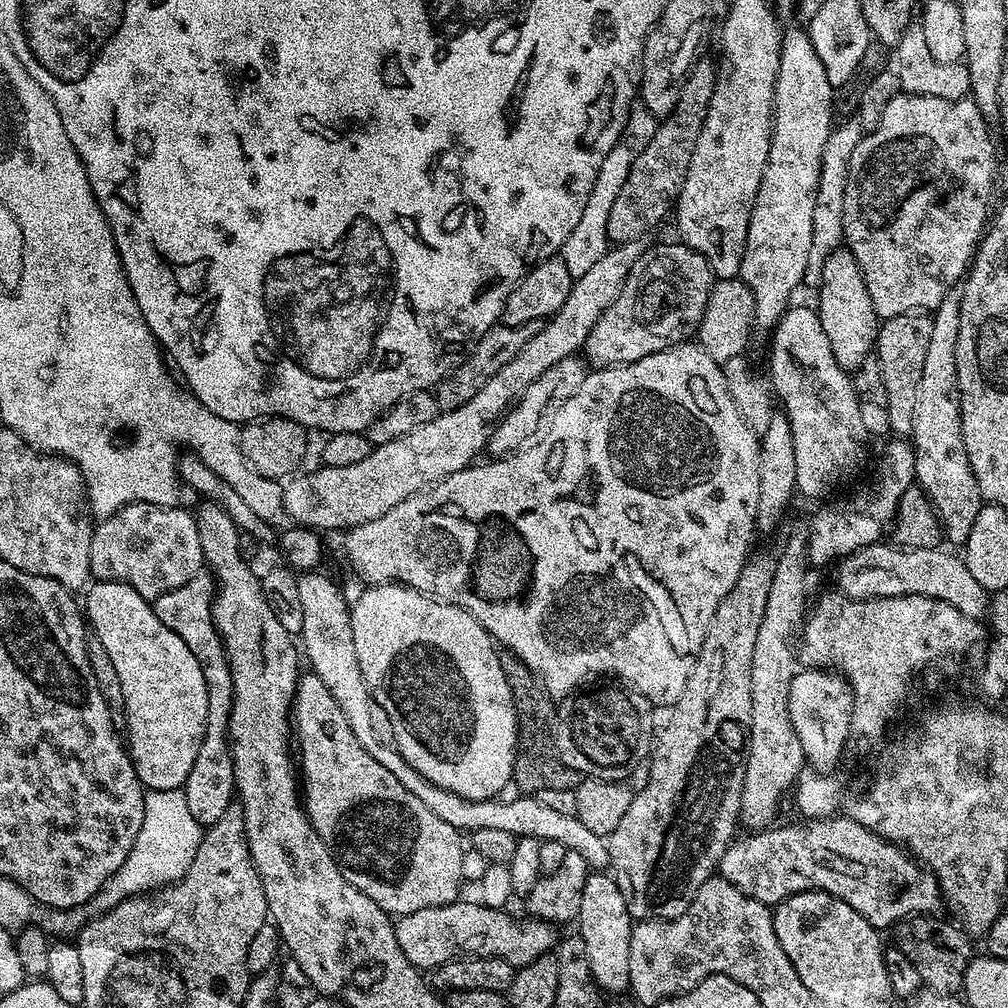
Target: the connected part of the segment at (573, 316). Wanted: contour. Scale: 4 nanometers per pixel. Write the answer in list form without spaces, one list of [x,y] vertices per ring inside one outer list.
[[[643,239],[631,240],[625,244],[609,247],[608,252],[602,254],[602,258],[598,258],[598,262],[594,262],[594,266],[587,274],[573,279],[570,298],[566,298],[566,302],[562,302],[560,309],[541,327],[545,328],[541,332],[534,333],[529,340],[527,337],[521,343],[518,351],[505,359],[502,370],[495,372],[480,387],[478,394],[474,394],[474,398],[470,398],[470,402],[458,406],[458,410],[443,412],[438,418],[434,418],[390,442],[375,445],[370,455],[362,458],[362,462],[354,462],[354,466],[338,466],[337,468],[320,466],[317,467],[317,472],[308,472],[305,476],[293,475],[283,485],[285,513],[291,519],[293,516],[296,519],[293,521],[299,525],[307,526],[313,530],[356,528],[360,524],[370,522],[374,518],[394,510],[394,506],[398,506],[398,502],[408,500],[411,496],[417,496],[420,492],[431,488],[432,485],[445,480],[450,474],[458,474],[462,469],[469,467],[479,457],[476,455],[487,446],[488,435],[492,432],[492,423],[494,426],[500,417],[512,407],[520,393],[526,390],[526,386],[530,386],[530,382],[534,382],[534,378],[542,378],[542,374],[546,374],[546,370],[550,370],[550,366],[554,366],[554,362],[562,362],[562,358],[575,356],[583,349],[590,330],[594,328],[598,318],[602,318],[602,314],[614,302],[614,298],[618,298],[618,294],[626,282],[626,274],[630,274],[630,266],[634,266],[634,262],[638,262],[645,247]]]

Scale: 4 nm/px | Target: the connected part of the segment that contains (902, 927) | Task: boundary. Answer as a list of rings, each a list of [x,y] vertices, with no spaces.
[[[925,914],[901,920],[894,928],[894,944],[902,950],[902,954],[906,954],[906,958],[910,958],[910,962],[914,962],[921,985],[925,989],[956,994],[963,989],[968,964],[974,959],[973,941],[968,933],[955,923],[947,924],[944,920],[935,920],[936,918],[935,915]]]

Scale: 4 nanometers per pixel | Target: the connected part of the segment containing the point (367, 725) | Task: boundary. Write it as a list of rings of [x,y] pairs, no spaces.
[[[313,570],[301,573],[297,577],[298,598],[302,605],[303,630],[300,642],[305,659],[310,660],[311,671],[316,672],[326,688],[333,695],[350,724],[350,730],[362,746],[376,762],[385,766],[394,778],[401,782],[438,818],[454,826],[459,832],[473,832],[478,829],[493,827],[498,830],[509,831],[517,838],[521,836],[534,837],[538,840],[560,842],[569,851],[578,853],[593,871],[605,871],[610,865],[609,850],[605,837],[594,834],[592,830],[582,825],[575,814],[560,814],[540,802],[534,796],[521,796],[513,802],[502,803],[497,798],[491,800],[472,800],[462,798],[452,791],[442,790],[420,774],[404,758],[395,745],[384,743],[384,736],[391,733],[390,718],[386,710],[374,698],[365,676],[358,666],[358,656],[355,653],[354,634],[352,633],[352,616],[349,601],[346,602],[337,584],[326,575]]]

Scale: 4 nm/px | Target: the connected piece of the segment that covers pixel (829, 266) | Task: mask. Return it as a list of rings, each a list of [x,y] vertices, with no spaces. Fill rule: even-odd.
[[[846,246],[836,248],[826,258],[826,266],[822,266],[822,278],[818,291],[820,291],[818,313],[822,327],[826,330],[827,337],[830,338],[830,347],[834,352],[835,361],[847,373],[855,373],[856,369],[862,366],[865,358],[873,355],[878,331],[878,317],[874,310],[874,302],[870,302],[870,294],[866,290],[862,270],[854,254]]]

